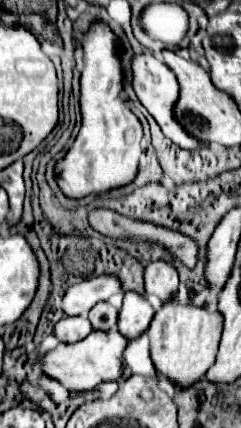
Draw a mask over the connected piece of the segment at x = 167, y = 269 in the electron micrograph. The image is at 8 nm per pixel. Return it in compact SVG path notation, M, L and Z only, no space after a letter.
M164 260L150 262L144 270L144 288L148 294L158 296L158 300L162 302L174 298L174 294L178 292L176 268Z

